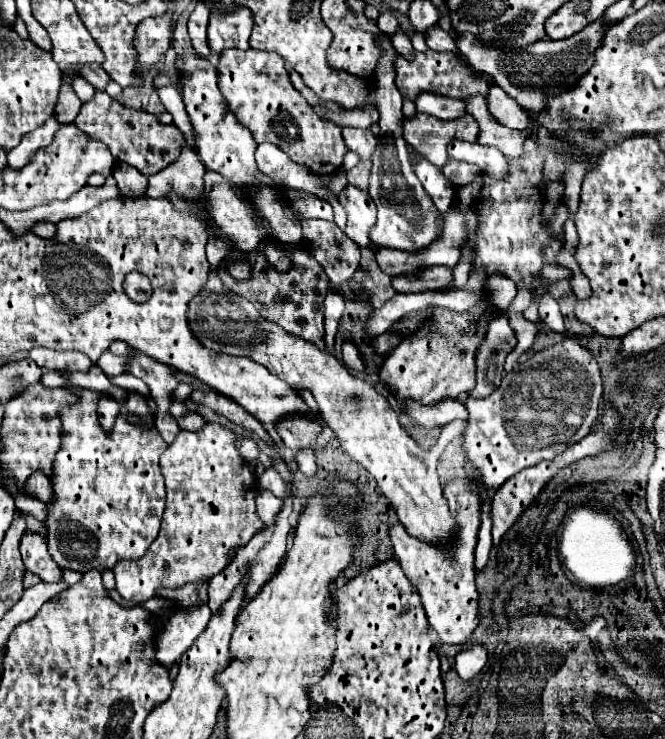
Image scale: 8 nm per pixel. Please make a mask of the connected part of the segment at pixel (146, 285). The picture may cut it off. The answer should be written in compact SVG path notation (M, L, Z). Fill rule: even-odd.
M130 272L126 276L124 290L134 302L147 302L152 295L150 279L140 272Z

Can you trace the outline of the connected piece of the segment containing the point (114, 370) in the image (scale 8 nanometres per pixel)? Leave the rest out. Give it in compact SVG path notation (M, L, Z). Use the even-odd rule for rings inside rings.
M106 350L98 360L98 366L102 368L102 372L110 374L110 376L122 374L124 372L124 364L126 364L126 356L114 356L110 350Z

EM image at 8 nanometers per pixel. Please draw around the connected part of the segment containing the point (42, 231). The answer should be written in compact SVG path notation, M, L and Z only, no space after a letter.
M39 222L34 225L32 232L42 238L51 239L56 236L56 225L48 222Z

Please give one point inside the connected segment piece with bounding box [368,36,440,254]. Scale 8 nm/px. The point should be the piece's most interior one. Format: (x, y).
(407, 220)

